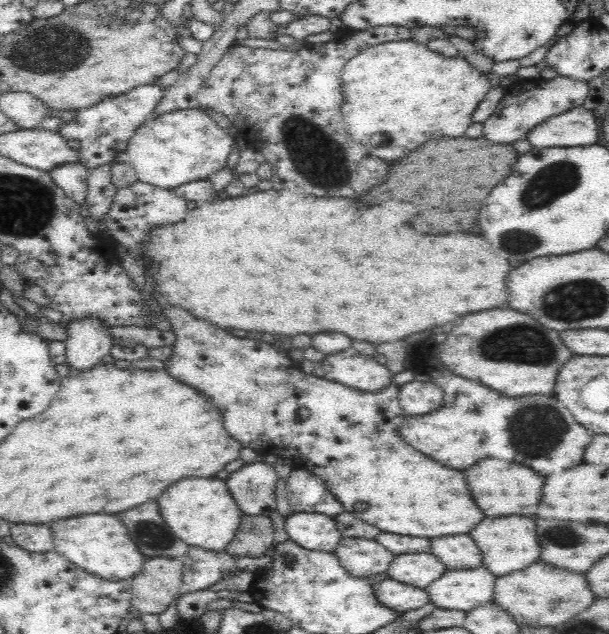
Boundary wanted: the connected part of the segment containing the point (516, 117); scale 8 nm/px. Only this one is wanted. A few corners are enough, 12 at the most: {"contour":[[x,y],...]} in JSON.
{"contour":[[518,79],[484,123],[492,143],[526,139],[582,106],[588,82]]}

